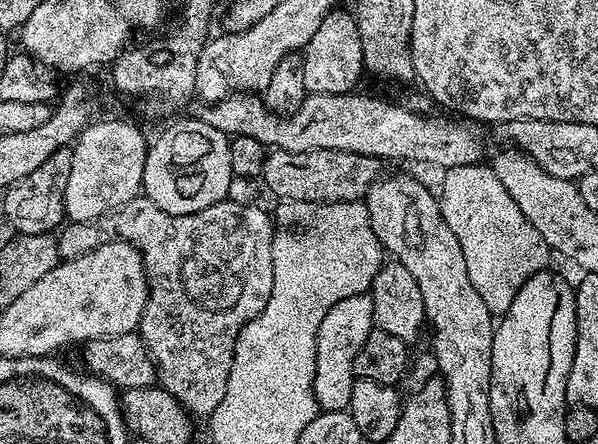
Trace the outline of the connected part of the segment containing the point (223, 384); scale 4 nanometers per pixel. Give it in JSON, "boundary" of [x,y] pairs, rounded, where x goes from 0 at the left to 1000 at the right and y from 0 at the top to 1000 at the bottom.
{"boundary":[[[231,444],[212,453],[212,462],[192,471],[182,484],[154,493],[151,502],[110,500],[94,532],[95,570],[104,586],[124,583],[152,561],[166,561],[166,552],[191,545],[194,538],[204,547],[219,550],[227,565],[236,570],[239,597],[242,599],[242,622],[249,635],[249,667],[246,669],[246,687],[239,696],[239,714],[232,739],[236,766],[249,788],[249,802],[263,820],[263,851],[268,869],[274,872],[279,885],[291,890],[306,910],[318,937],[331,939],[329,935],[338,935],[338,939],[348,939],[363,919],[366,903],[373,903],[373,885],[380,885],[380,849],[386,849],[386,813],[393,804],[393,768],[400,759],[406,732],[413,732],[413,723],[420,723],[428,714],[453,669],[453,642],[457,640],[457,486],[448,473],[443,477],[440,468],[433,466],[435,462],[416,464],[381,453],[361,457],[346,471],[333,471],[333,480],[306,484],[284,480],[278,468],[264,466],[254,446],[242,446]]]}

